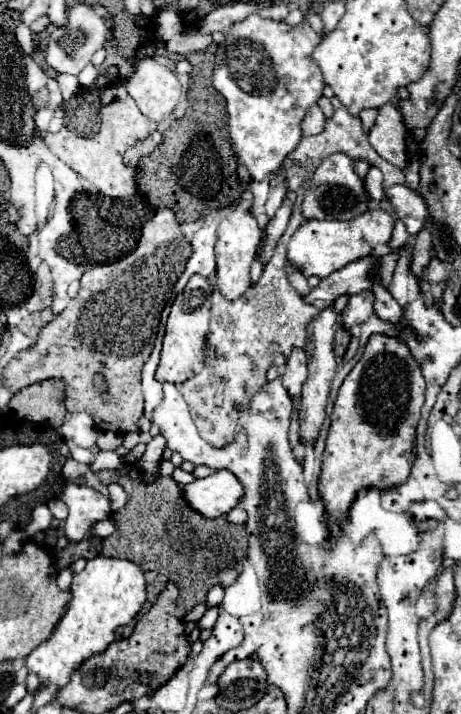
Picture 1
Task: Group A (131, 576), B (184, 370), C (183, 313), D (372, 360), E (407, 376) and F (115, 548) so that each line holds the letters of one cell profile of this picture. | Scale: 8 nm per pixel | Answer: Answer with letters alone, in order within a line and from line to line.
A
B C
D E
F

